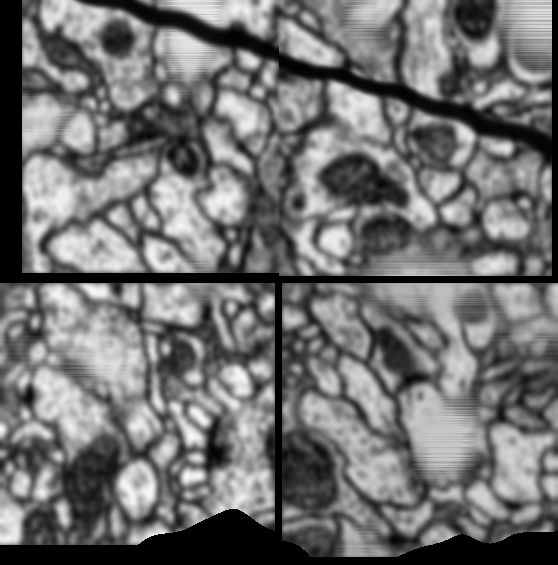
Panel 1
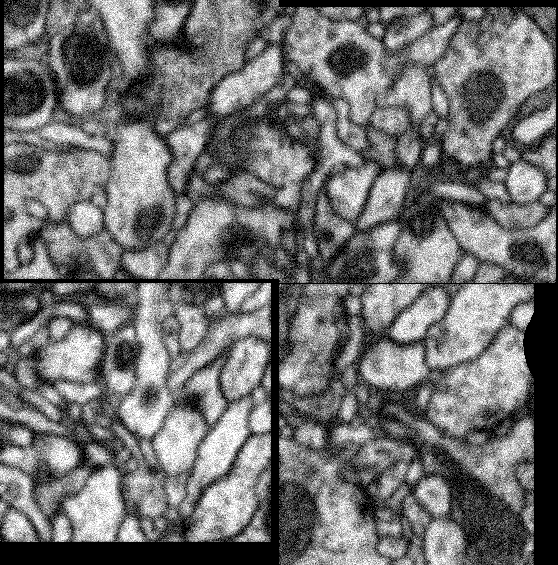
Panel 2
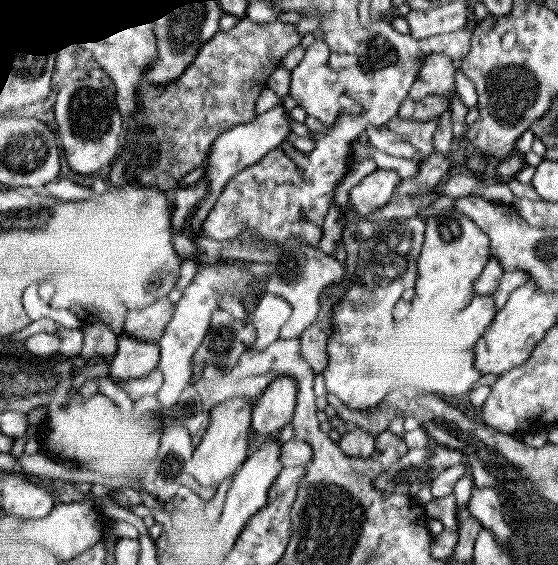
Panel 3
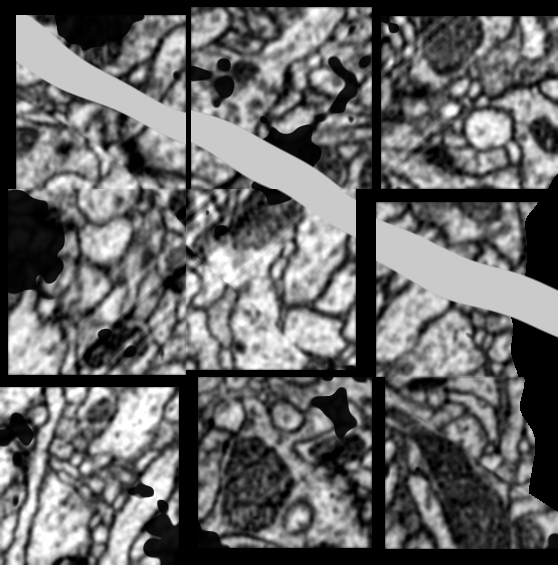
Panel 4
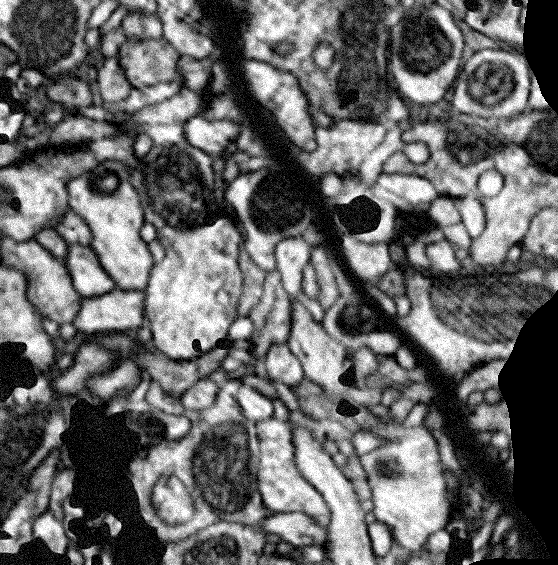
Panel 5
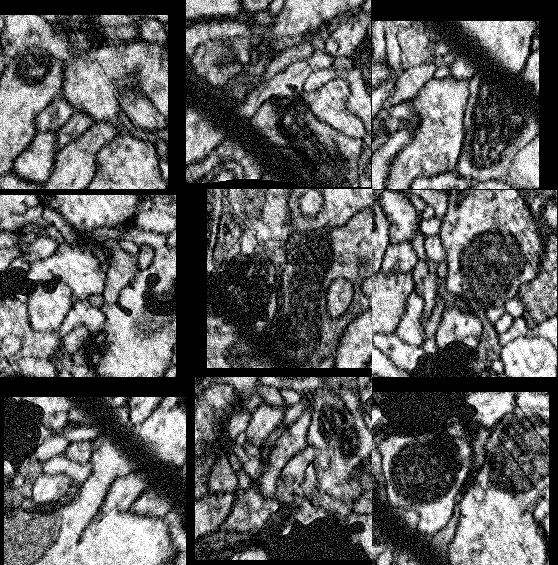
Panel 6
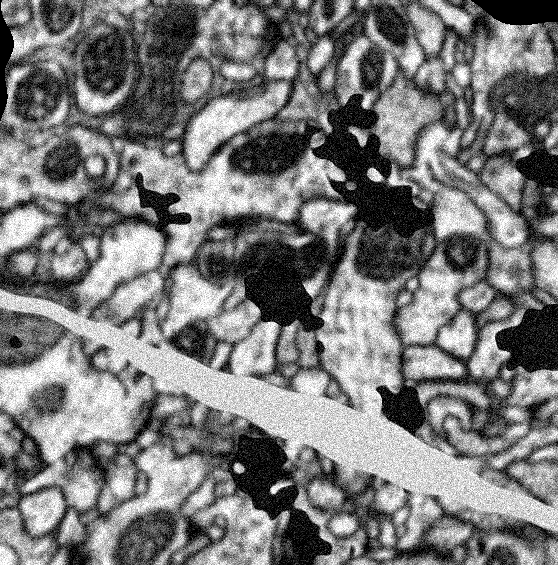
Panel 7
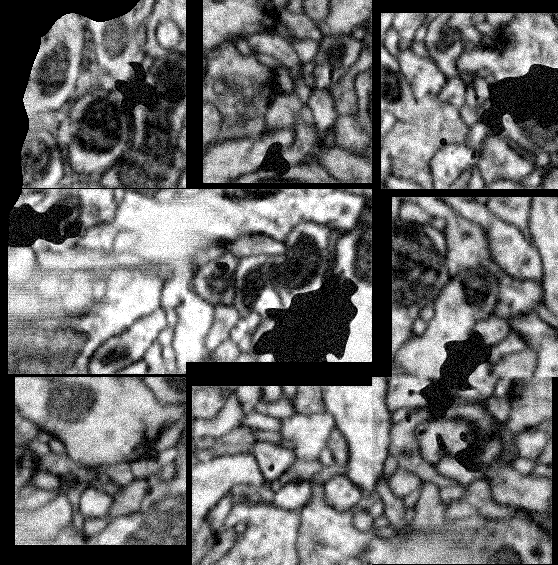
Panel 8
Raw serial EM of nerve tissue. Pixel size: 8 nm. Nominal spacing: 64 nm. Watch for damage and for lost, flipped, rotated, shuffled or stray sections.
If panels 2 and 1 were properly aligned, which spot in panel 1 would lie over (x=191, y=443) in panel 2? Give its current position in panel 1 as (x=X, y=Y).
(x=409, y=403)

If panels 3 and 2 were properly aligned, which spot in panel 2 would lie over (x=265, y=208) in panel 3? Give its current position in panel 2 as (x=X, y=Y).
(x=256, y=157)

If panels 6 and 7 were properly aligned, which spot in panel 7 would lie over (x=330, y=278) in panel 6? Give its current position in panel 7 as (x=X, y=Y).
(x=189, y=58)

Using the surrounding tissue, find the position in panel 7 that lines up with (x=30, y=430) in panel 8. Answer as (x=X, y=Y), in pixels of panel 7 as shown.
(x=5, y=427)

